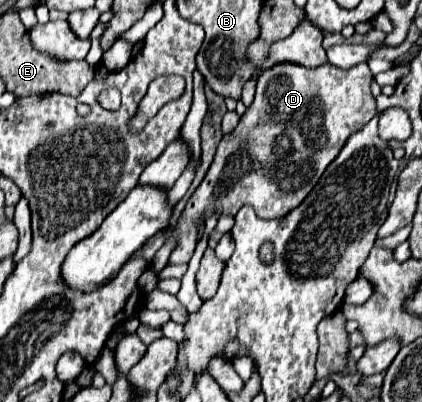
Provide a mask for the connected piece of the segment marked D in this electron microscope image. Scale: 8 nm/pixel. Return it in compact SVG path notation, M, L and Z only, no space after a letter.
M277 63L265 69L253 103L241 115L239 125L223 135L211 169L191 195L177 225L165 229L167 239L177 241L169 263L191 259L199 223L213 213L235 217L243 205L251 205L261 219L283 219L299 207L327 165L337 157L345 139L377 113L369 89L371 77L367 63L351 69L341 69L333 63L319 67Z

